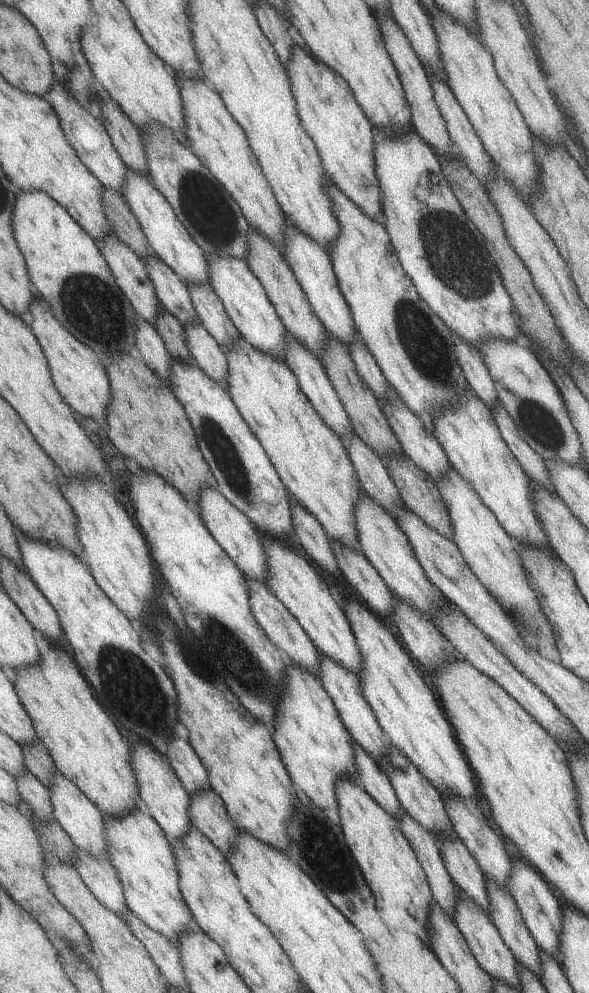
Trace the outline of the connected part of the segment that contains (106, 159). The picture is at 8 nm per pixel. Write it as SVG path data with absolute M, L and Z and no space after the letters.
M54 80L46 96L52 100L51 105L60 121L62 132L76 156L104 187L117 190L121 194L121 186L125 183L125 174L128 168L114 148L103 124L97 120L94 113L88 112L74 97L67 93L64 83Z

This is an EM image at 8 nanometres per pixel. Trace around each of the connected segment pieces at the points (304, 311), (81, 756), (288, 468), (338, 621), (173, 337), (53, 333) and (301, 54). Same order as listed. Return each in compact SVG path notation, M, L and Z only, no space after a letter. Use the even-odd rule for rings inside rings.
M250 226L247 232L247 247L248 252L245 256L245 262L265 288L267 297L279 314L285 330L319 358L319 352L327 343L324 325L312 310L303 288L298 284L298 279L294 276L290 265L283 257L282 250L277 249L272 241L269 241L256 229L250 229Z
M49 647L46 654L40 655L33 665L17 668L9 674L19 701L28 713L38 738L52 757L56 770L72 781L107 817L121 815L141 805L131 767L130 745L96 700L89 682L70 654L60 647Z
M241 336L224 352L227 360L224 388L266 451L287 494L318 519L330 538L357 547L353 508L362 490L341 436L326 426L300 390L293 370L280 357L258 350Z
M260 536L265 552L266 586L276 595L284 606L292 613L299 625L306 631L315 649L322 655L339 662L344 668L359 673L361 656L348 619L330 594L330 588L318 570L300 555L299 551L286 546L274 537Z
M161 304L154 326L158 334L163 338L165 347L172 358L174 358L174 361L185 363L192 361L185 341L183 324Z
M38 293L28 307L27 324L41 346L50 369L52 382L63 401L74 412L78 412L85 417L92 417L103 424L110 394L109 380L99 355L75 336L72 336L60 324L53 313L53 309L38 296Z
M295 45L285 64L302 128L317 148L329 180L370 218L382 222L380 187L373 153L373 124L356 102L348 83L334 69L320 62L308 47Z

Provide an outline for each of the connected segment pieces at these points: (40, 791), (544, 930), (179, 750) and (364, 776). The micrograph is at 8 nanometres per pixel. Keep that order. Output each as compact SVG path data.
M30 771L20 773L15 780L20 798L26 801L35 817L43 821L54 819L48 786Z
M512 860L507 889L514 897L519 911L522 913L524 924L528 927L534 942L561 964L557 956L557 946L561 931L562 902L558 898L556 890L535 868L532 868L532 865L524 860Z
M185 735L174 736L167 742L164 758L189 795L200 789L210 789L206 769Z
M354 741L353 753L357 770L357 781L366 789L366 792L399 822L399 816L404 813L390 779L381 769L376 760L371 757L358 743Z

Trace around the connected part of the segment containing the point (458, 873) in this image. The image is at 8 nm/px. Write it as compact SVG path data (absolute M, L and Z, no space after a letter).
M455 833L440 835L437 842L450 878L469 899L489 914L485 876L468 847Z

